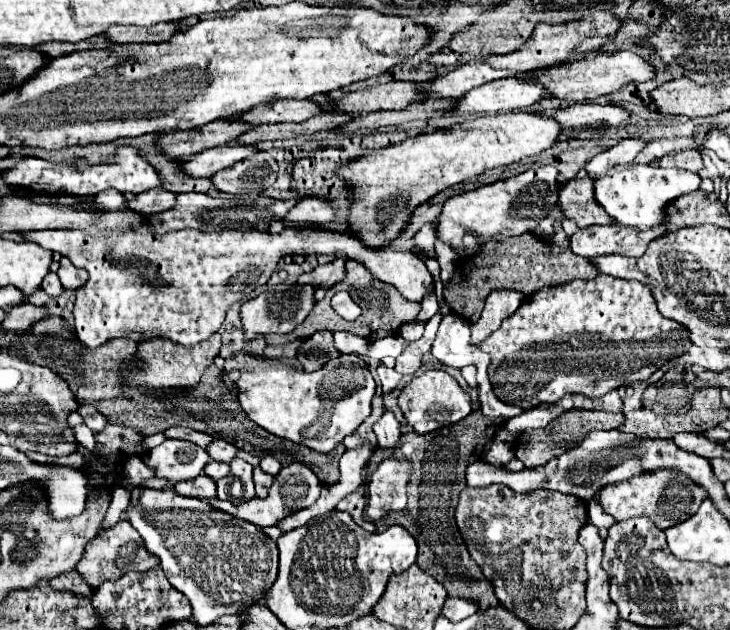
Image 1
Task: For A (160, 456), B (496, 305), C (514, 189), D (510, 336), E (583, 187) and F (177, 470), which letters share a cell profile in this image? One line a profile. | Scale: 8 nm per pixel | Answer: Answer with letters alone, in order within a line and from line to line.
A F
B
C
D
E

